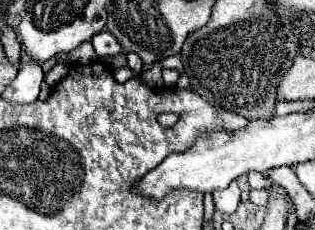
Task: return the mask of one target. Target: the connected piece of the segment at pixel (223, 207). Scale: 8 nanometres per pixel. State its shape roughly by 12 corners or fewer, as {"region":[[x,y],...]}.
{"region":[[232,181],[214,191],[216,209],[234,213],[240,203],[240,187]]}

